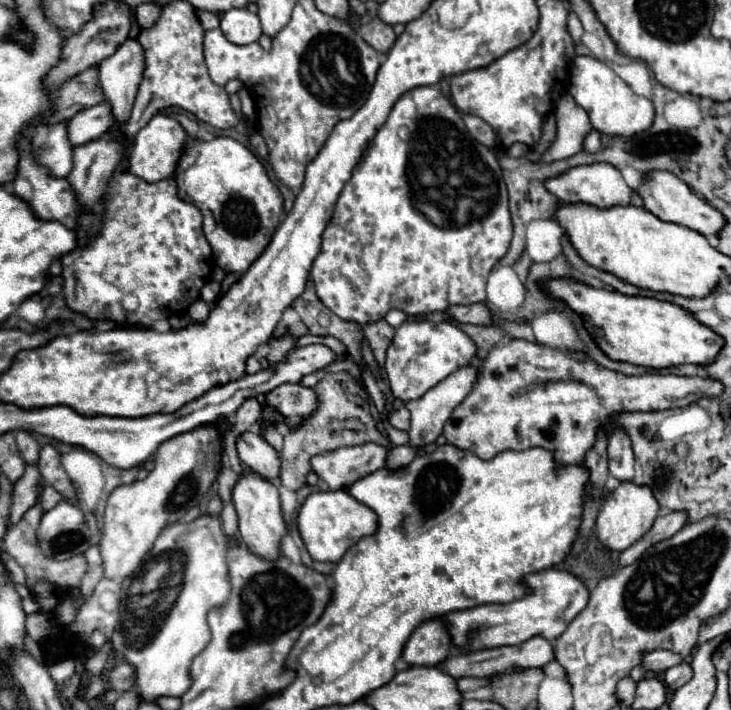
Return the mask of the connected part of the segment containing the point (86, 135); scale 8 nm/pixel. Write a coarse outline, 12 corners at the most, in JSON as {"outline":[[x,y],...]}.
{"outline":[[109,101],[67,123],[71,145],[99,139],[115,125]]}

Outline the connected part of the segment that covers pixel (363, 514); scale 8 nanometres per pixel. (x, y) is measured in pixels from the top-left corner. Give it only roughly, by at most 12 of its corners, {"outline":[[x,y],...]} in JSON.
{"outline":[[345,489],[315,491],[297,529],[315,561],[337,563],[377,531]]}

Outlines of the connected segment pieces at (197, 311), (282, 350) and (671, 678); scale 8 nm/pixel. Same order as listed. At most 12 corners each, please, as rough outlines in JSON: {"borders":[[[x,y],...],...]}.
{"borders":[[[195,301],[189,317],[195,323],[205,321],[211,311],[209,303]],[[295,337],[271,339],[269,363],[283,361],[295,349]],[[679,663],[665,671],[665,685],[679,689],[693,677],[687,663]]]}

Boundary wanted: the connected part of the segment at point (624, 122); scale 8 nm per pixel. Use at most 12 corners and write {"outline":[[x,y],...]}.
{"outline":[[575,57],[569,93],[605,135],[653,123],[653,103],[603,61]]}

